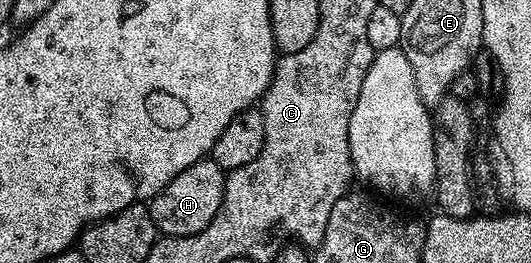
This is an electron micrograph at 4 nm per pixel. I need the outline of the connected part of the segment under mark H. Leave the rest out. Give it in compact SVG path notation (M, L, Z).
M212 157L200 158L191 168L179 172L175 180L171 180L148 203L151 216L155 220L158 231L170 238L198 234L211 224L211 220L219 212L221 201L225 195L226 171L213 162Z

